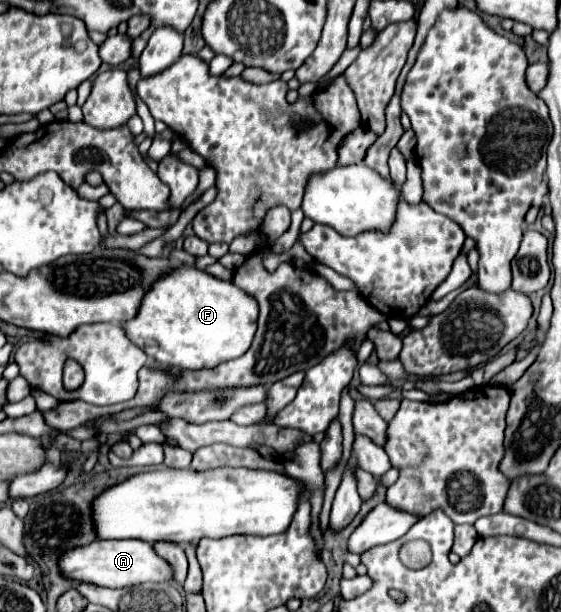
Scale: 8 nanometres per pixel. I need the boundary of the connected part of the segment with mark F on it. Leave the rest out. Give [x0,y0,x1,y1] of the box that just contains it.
[125,266,259,370]

